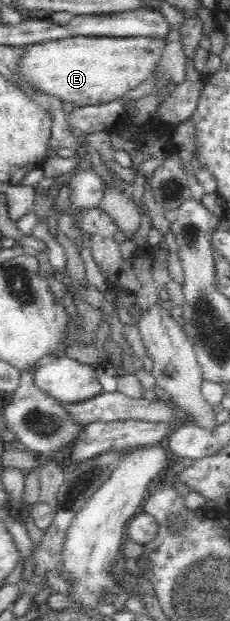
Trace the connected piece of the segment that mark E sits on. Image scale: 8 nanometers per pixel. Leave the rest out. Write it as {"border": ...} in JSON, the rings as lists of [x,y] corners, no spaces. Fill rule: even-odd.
{"border":[[[155,35],[140,37],[72,36],[29,45],[19,60],[19,71],[21,71],[21,77],[27,79],[31,85],[39,87],[39,90],[45,91],[47,94],[57,96],[62,101],[71,102],[76,107],[99,105],[123,98],[129,90],[141,86],[143,82],[151,78],[155,68],[159,66],[164,46],[165,38],[155,37]]]}

